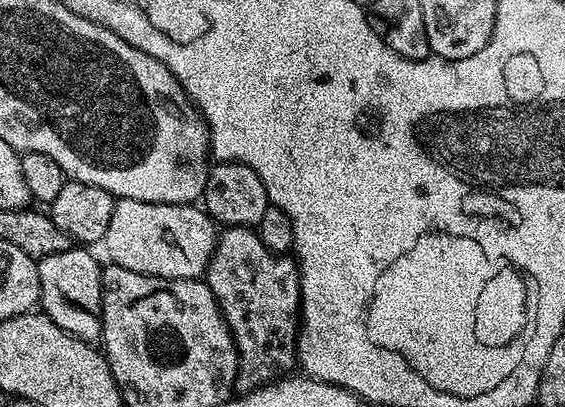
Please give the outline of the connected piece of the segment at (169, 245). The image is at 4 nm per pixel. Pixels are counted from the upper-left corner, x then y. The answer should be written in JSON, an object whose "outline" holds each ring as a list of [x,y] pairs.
{"outline":[[[115,199],[112,218],[108,222],[108,234],[104,249],[110,257],[109,263],[124,266],[124,270],[136,270],[140,274],[159,276],[169,280],[196,280],[205,273],[214,253],[216,243],[215,221],[194,204],[157,204]]]}

